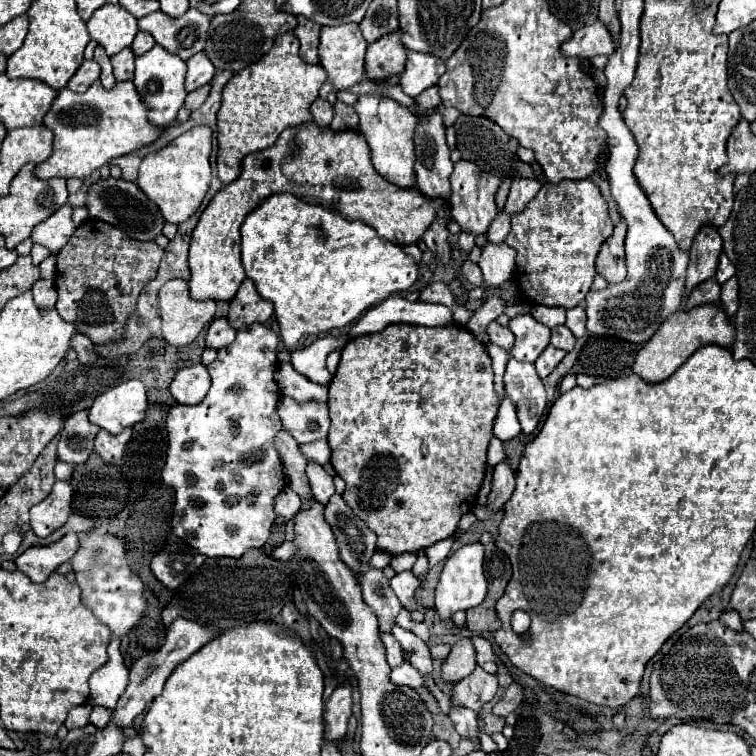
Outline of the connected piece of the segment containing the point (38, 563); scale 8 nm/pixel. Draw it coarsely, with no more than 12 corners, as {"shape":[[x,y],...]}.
{"shape":[[67,533],[51,545],[25,549],[17,569],[33,583],[69,561],[79,537]]}

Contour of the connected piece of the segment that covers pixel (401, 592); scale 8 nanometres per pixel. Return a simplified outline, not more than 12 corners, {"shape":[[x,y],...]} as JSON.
{"shape":[[411,571],[397,573],[391,579],[395,595],[411,609],[423,609],[415,605],[413,593],[419,587],[417,577]]}

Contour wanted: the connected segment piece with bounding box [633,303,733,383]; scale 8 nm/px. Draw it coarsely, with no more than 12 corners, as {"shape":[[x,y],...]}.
{"shape":[[721,303],[671,315],[633,371],[665,381],[701,345],[733,345]]}

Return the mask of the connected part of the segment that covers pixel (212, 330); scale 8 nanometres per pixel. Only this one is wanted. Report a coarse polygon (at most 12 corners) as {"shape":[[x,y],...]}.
{"shape":[[215,319],[205,343],[209,349],[223,349],[235,339],[227,319]]}

